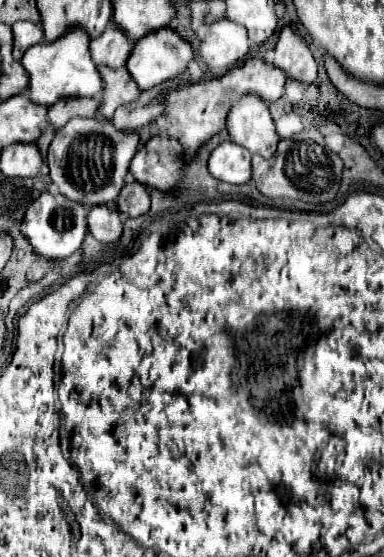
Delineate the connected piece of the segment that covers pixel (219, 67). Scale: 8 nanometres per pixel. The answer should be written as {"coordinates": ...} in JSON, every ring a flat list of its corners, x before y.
{"coordinates":[[218,19,212,25,208,37,200,43,202,61,210,71,226,71,238,61,248,57,252,43,248,41,248,31,228,19]]}

